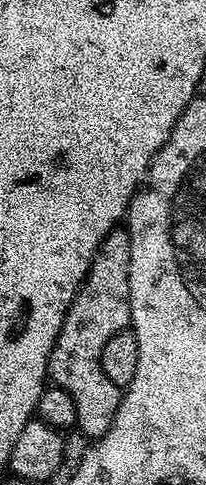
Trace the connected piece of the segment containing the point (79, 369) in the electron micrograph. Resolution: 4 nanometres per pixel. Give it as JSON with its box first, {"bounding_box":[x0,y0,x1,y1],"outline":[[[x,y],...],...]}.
{"bounding_box":[46,228,131,440],"outline":[[[115,228],[100,244],[88,276],[64,316],[60,336],[46,365],[49,381],[64,388],[64,392],[76,400],[77,429],[90,440],[102,438],[104,432],[112,428],[112,420],[122,403],[123,387],[112,384],[112,380],[104,376],[104,368],[100,368],[100,352],[104,352],[104,344],[108,344],[116,332],[131,325],[129,267],[130,235],[125,229]]]}

